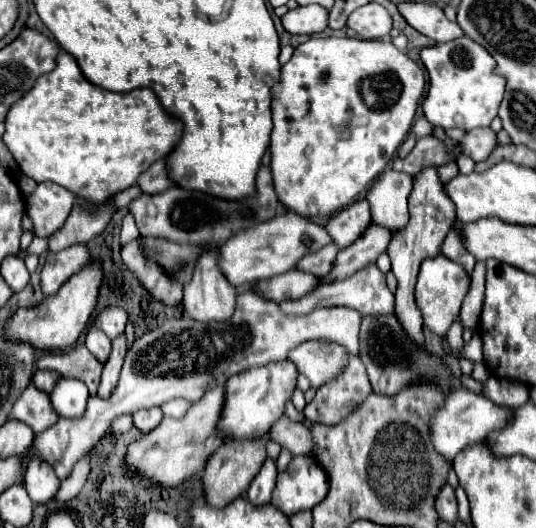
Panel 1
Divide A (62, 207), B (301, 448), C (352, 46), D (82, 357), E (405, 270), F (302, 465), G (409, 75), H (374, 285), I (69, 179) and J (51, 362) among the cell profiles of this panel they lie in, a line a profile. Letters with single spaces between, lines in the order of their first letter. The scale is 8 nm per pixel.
A
B
C G
D J
E
F
H
I

